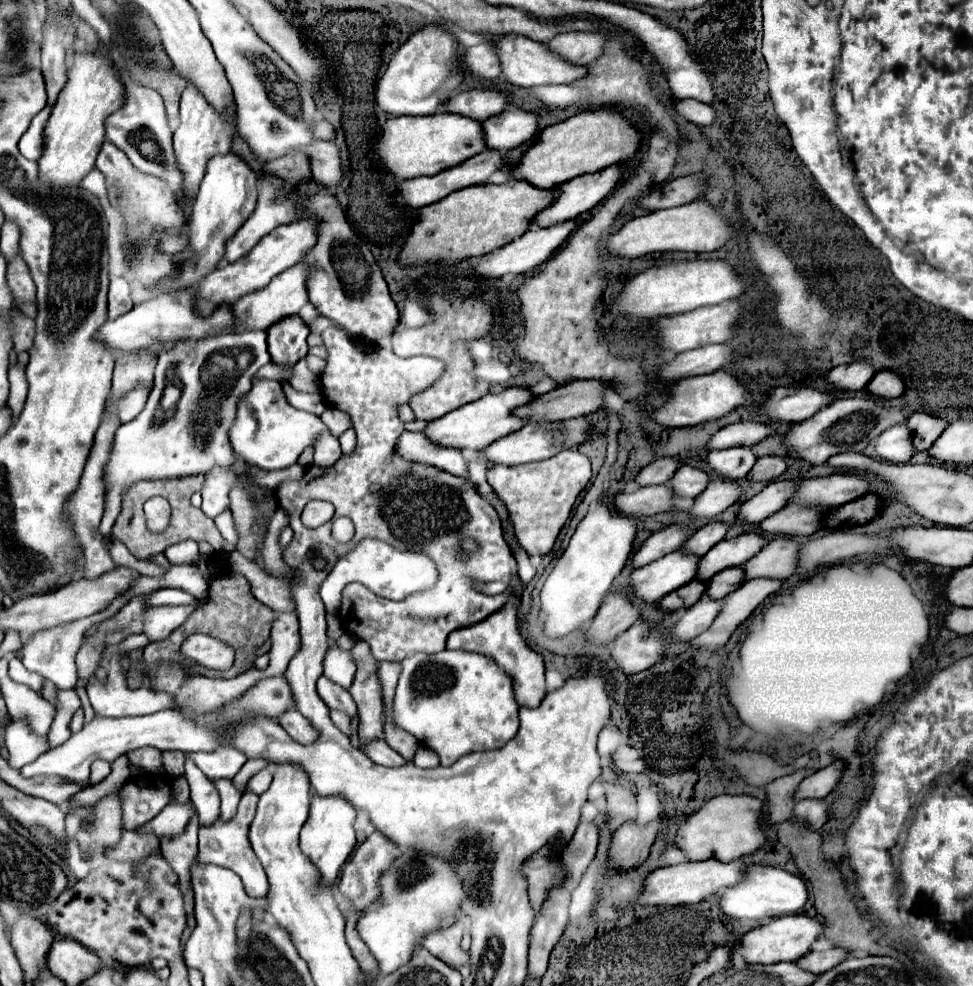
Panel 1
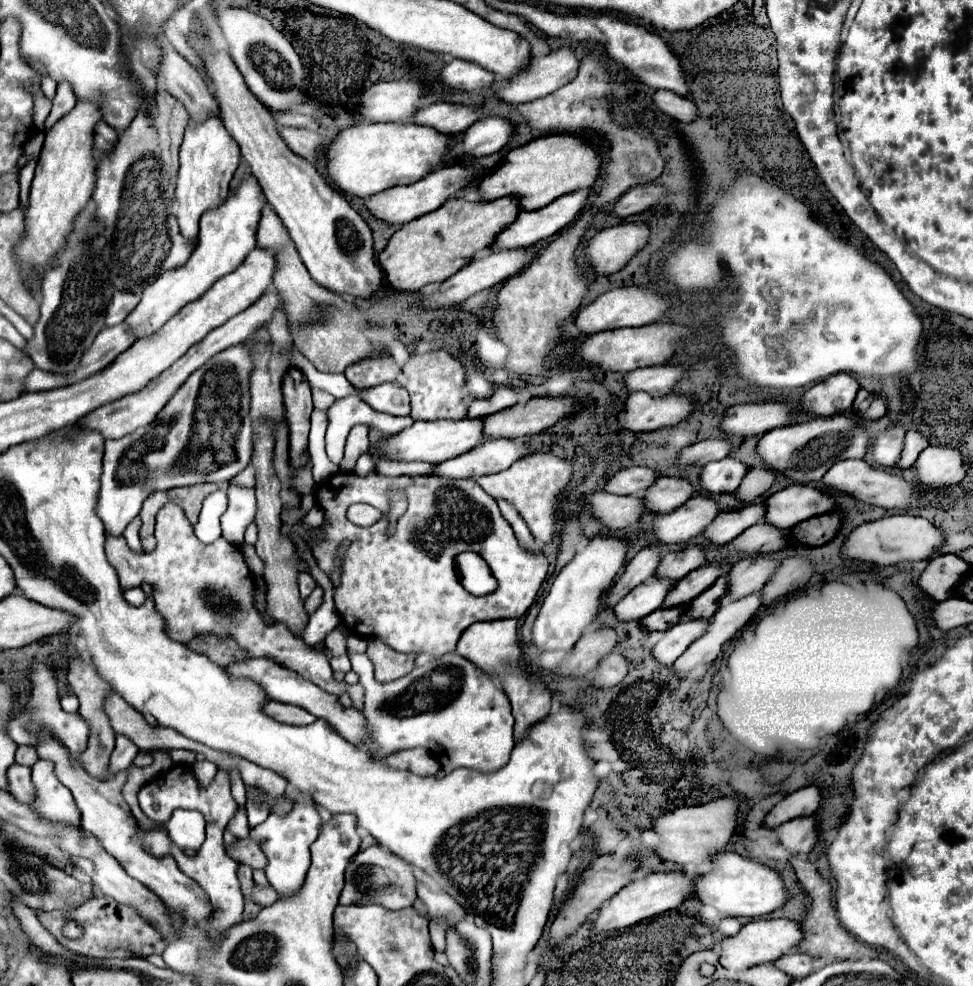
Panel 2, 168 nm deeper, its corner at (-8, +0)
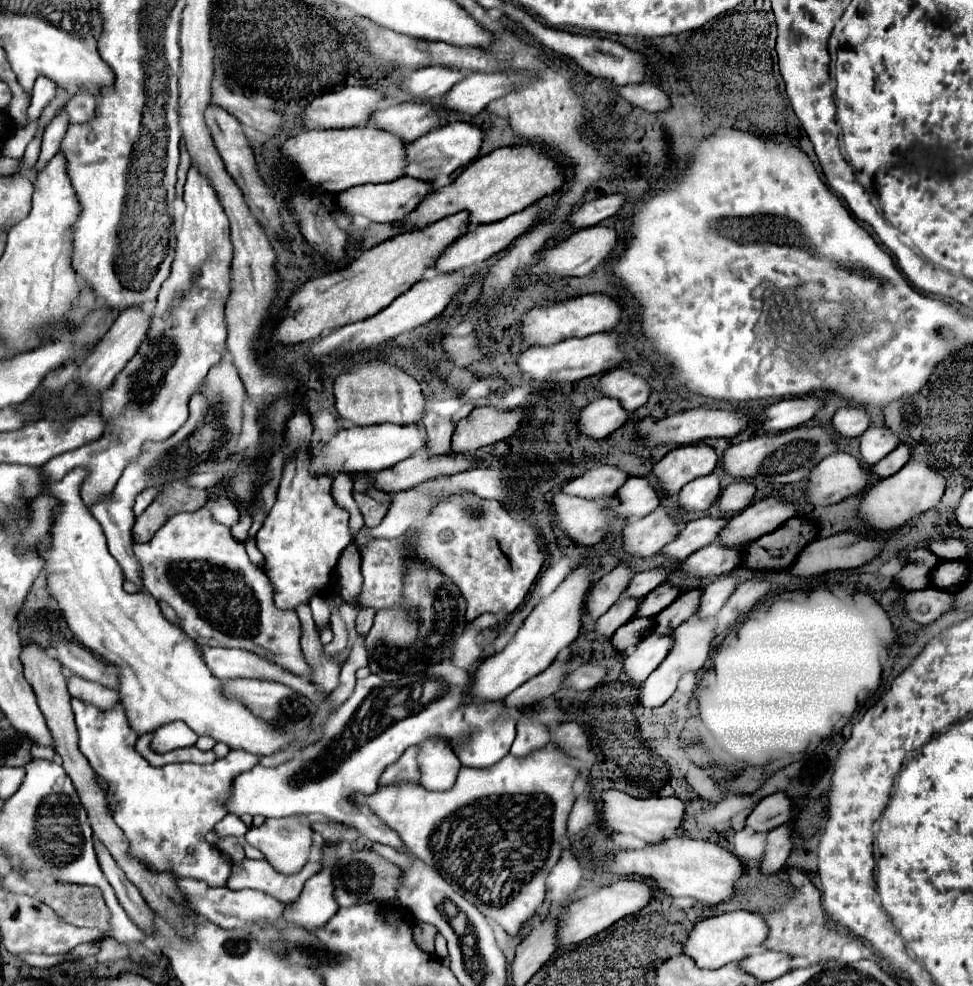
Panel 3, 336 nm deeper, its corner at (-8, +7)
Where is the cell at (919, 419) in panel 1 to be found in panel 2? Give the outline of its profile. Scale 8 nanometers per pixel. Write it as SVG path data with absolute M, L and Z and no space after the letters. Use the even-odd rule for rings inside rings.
M908 432L906 440L904 440L902 456L898 460L898 466L900 468L910 468L924 448L928 448L928 440L924 436L920 436L920 432Z

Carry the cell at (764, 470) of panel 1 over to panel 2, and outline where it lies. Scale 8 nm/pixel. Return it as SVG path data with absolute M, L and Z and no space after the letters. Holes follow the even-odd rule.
M752 468L748 470L748 474L742 478L738 490L734 492L734 496L740 502L754 502L756 498L760 498L774 482L774 472L766 470L766 468Z

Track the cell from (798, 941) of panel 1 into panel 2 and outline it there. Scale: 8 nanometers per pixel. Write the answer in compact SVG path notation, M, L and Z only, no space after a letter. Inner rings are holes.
M752 920L740 928L736 936L722 938L718 944L718 962L728 970L746 970L750 966L774 962L776 958L784 956L786 952L794 950L796 944L802 940L802 930L794 920Z

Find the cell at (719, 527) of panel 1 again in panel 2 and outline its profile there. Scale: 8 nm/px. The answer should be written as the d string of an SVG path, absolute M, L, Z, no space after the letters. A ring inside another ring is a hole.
M694 546L686 548L682 552L670 552L660 560L660 566L656 570L656 578L668 578L668 580L680 580L692 570L700 568L704 564L704 548Z

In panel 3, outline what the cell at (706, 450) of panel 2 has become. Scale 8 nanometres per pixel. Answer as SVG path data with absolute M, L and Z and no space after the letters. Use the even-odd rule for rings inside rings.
M706 443L682 445L672 449L664 459L654 465L654 473L664 485L668 495L676 495L688 481L714 471L718 455Z

